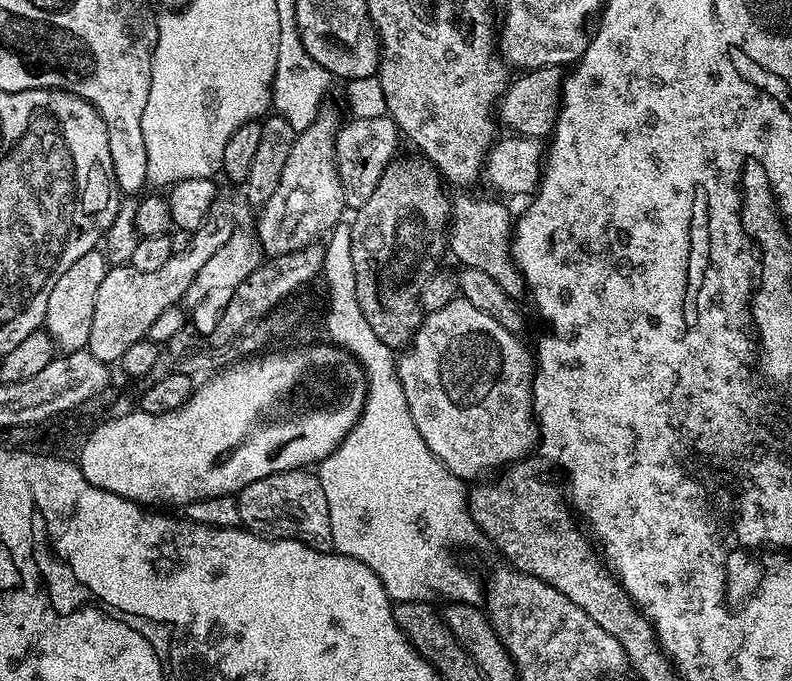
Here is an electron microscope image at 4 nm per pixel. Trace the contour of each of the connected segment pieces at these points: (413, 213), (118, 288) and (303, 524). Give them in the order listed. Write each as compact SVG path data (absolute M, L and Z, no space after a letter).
M398 158L389 164L374 194L370 194L367 202L355 213L356 220L351 221L350 254L354 258L358 306L362 306L366 322L370 322L370 330L374 330L374 334L378 334L378 338L393 350L411 344L420 328L420 295L428 279L441 267L440 259L446 256L446 237L452 214L449 193L444 193L445 181L436 171L435 164L423 158L415 159Z
M217 198L210 206L202 226L192 233L191 247L181 252L173 252L171 258L158 270L138 270L128 264L109 267L102 286L98 286L98 298L94 298L94 322L90 322L87 351L105 362L119 362L129 346L147 337L150 326L166 310L183 301L190 282L198 278L198 270L206 266L206 261L226 242L230 242L238 224L232 221L232 212Z
M297 470L295 472L275 472L266 478L258 478L258 482L250 482L238 494L238 510L240 523L249 532L257 536L279 538L281 540L301 540L311 548L328 550L332 548L330 534L330 509L326 507L326 494L322 491L319 475L312 470Z

